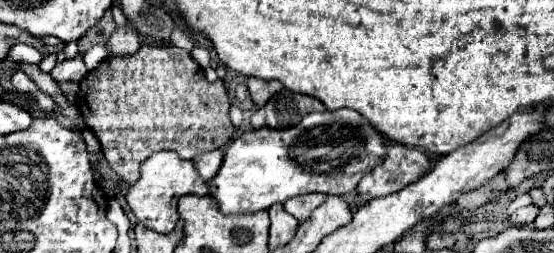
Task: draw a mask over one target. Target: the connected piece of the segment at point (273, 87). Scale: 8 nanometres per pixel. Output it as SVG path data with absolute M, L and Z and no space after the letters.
M249 77L247 87L249 87L251 99L257 107L263 107L275 93L279 93L283 89L283 85L279 81L263 81L257 77Z

